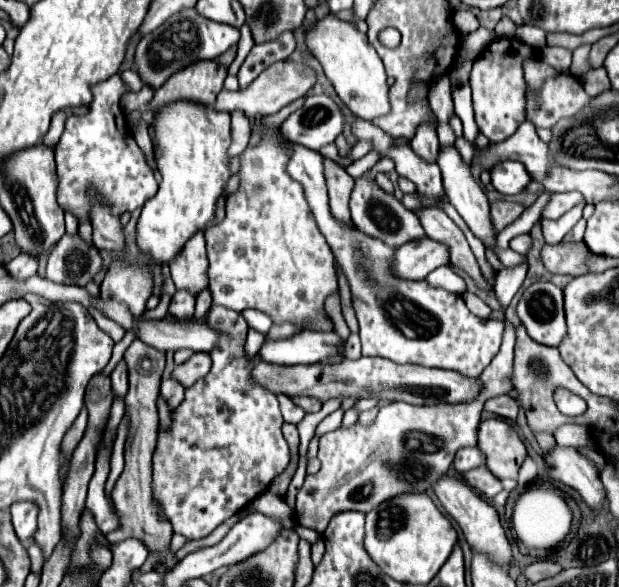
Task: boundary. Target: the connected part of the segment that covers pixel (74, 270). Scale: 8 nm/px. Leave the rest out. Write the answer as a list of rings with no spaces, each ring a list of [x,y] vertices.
[[[64,236],[52,250],[46,266],[46,278],[58,284],[86,286],[88,280],[96,276],[102,268],[102,258],[98,250],[80,236]]]

